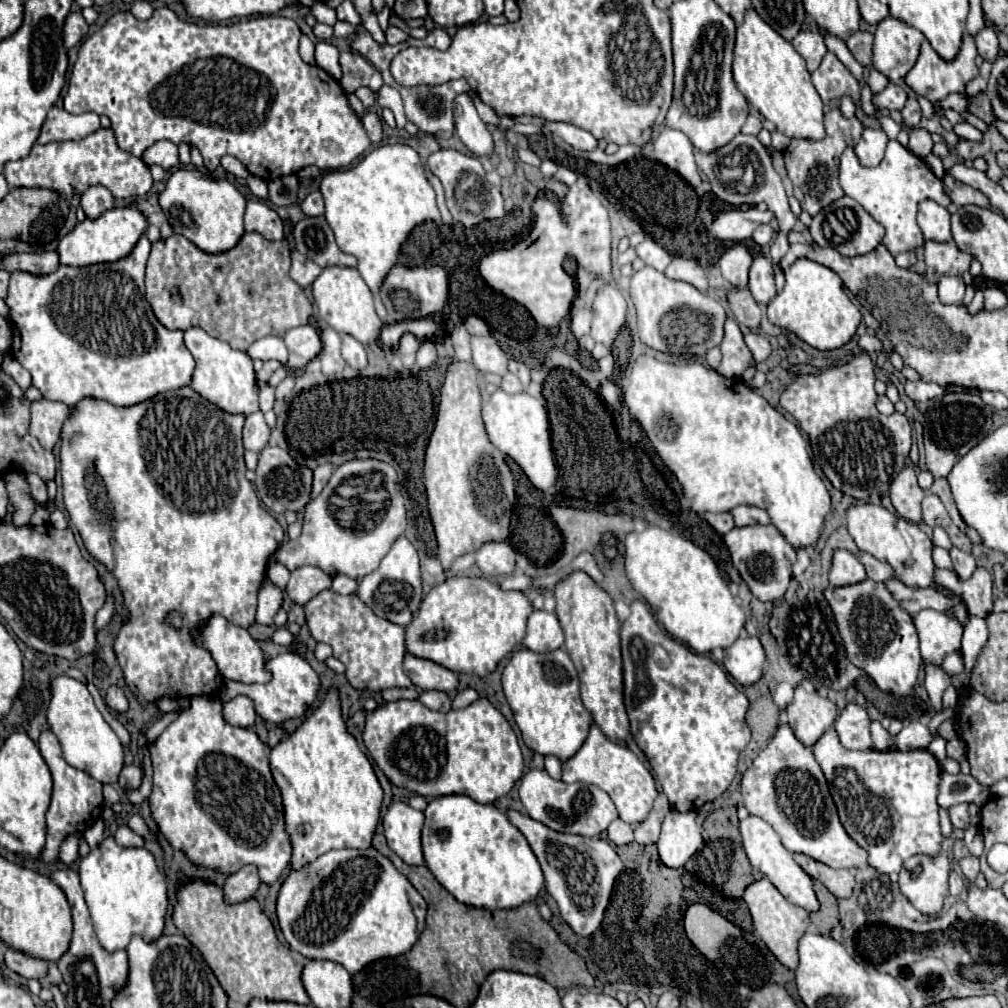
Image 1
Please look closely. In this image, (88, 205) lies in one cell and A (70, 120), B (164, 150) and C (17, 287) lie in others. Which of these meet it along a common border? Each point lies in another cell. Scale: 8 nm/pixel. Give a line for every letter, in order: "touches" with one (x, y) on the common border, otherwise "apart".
A: apart
B: apart
C: apart

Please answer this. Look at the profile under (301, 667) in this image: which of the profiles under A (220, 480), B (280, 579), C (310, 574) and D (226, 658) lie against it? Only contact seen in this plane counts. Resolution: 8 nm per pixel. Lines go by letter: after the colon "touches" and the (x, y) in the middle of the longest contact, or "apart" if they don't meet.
A: touches (222, 688)
B: apart
C: apart
D: touches (254, 683)

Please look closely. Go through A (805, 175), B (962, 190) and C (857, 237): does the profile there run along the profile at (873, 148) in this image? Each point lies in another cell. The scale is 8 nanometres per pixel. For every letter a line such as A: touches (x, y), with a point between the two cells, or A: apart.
A: touches (859, 139)
B: apart
C: apart

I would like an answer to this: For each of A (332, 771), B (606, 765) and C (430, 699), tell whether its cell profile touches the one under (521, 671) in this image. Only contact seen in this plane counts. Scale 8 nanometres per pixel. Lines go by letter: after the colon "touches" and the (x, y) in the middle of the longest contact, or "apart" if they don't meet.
A: apart
B: touches (580, 746)
C: apart

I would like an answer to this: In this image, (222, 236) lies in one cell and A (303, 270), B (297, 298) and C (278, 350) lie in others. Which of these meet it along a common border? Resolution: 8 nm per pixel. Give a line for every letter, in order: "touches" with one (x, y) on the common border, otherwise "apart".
A: apart
B: touches (205, 251)
C: apart

